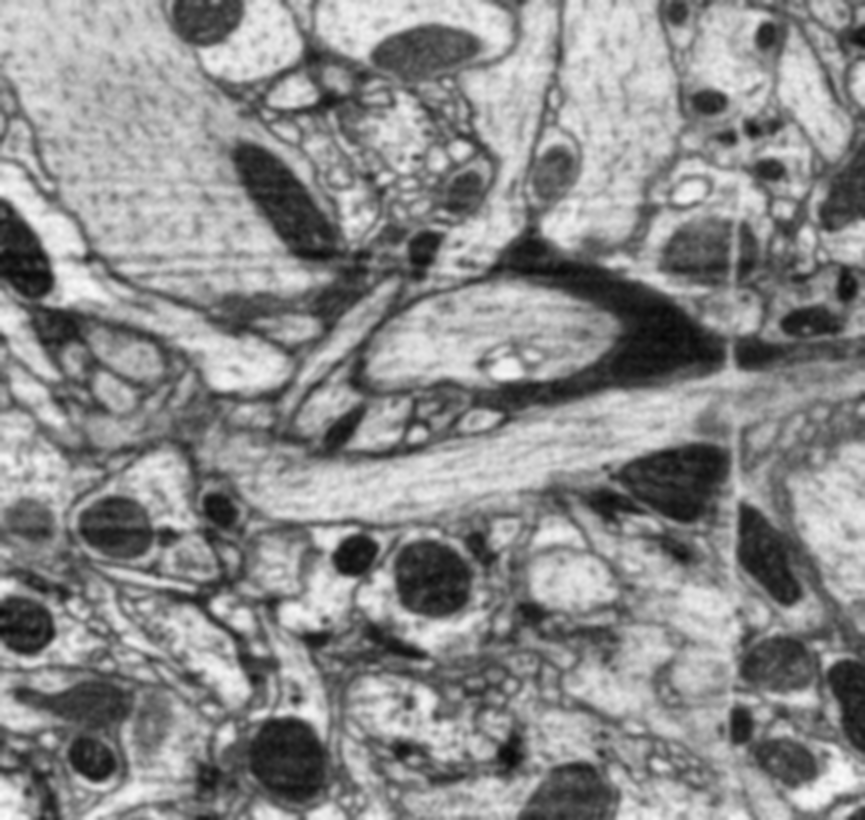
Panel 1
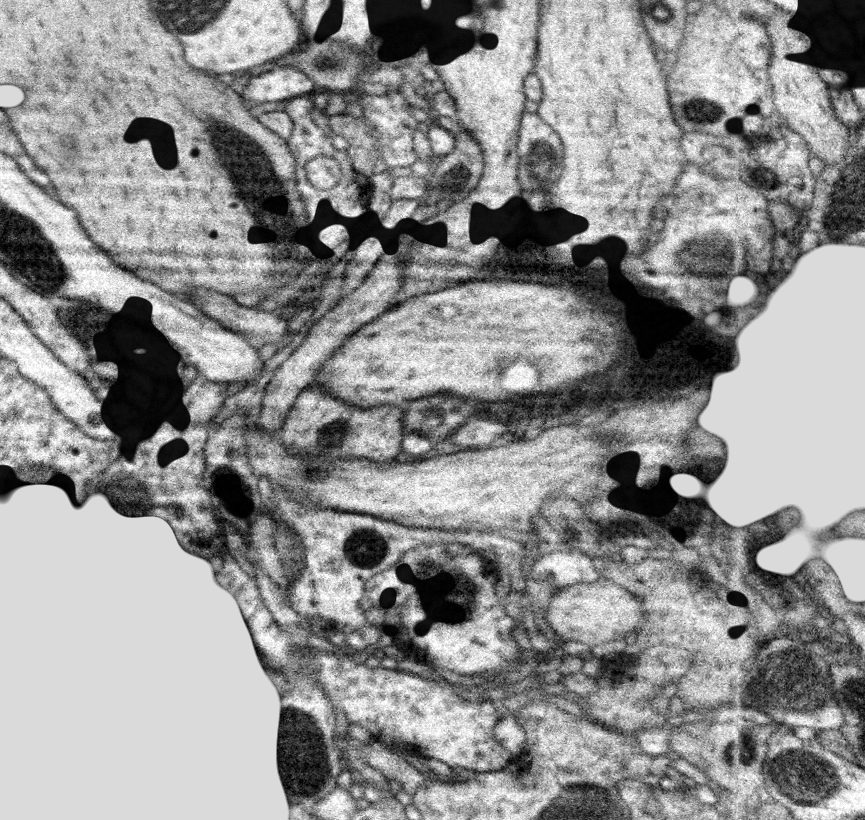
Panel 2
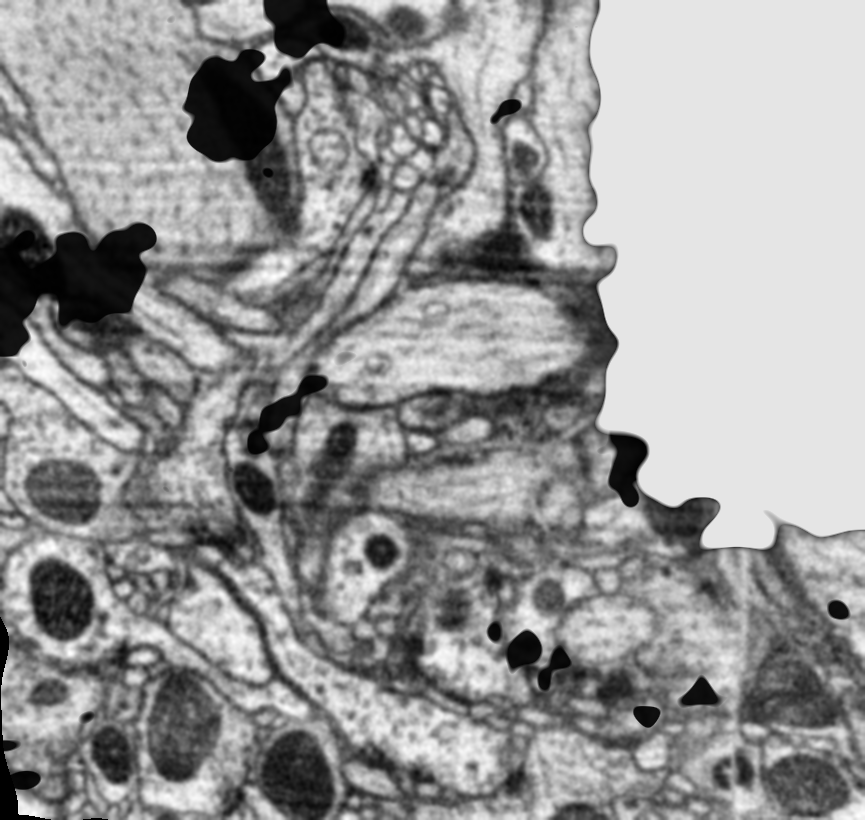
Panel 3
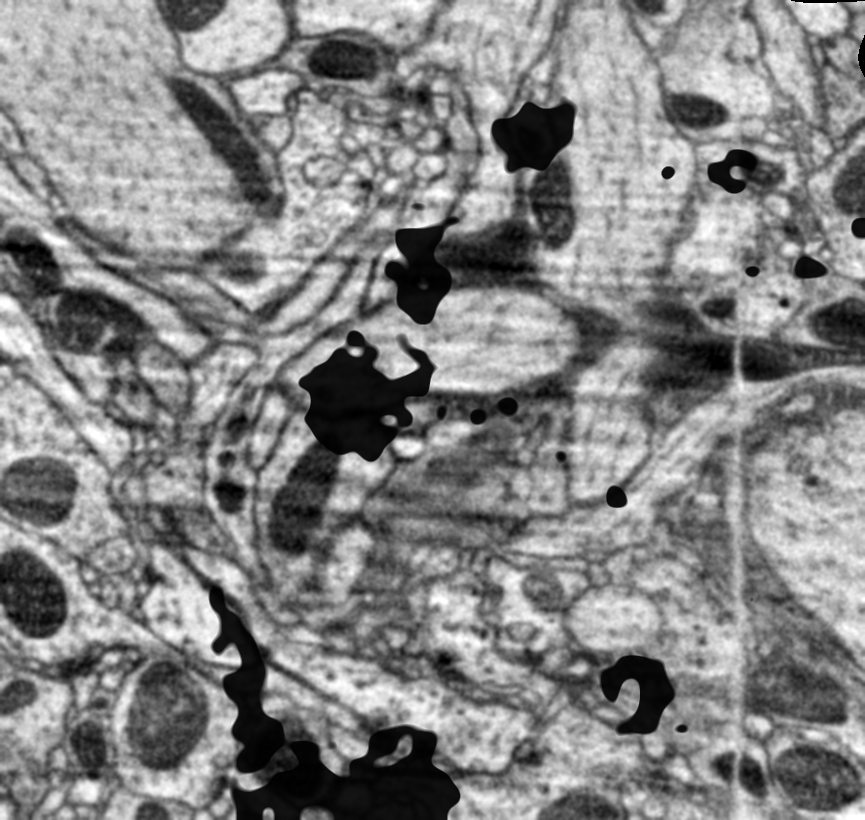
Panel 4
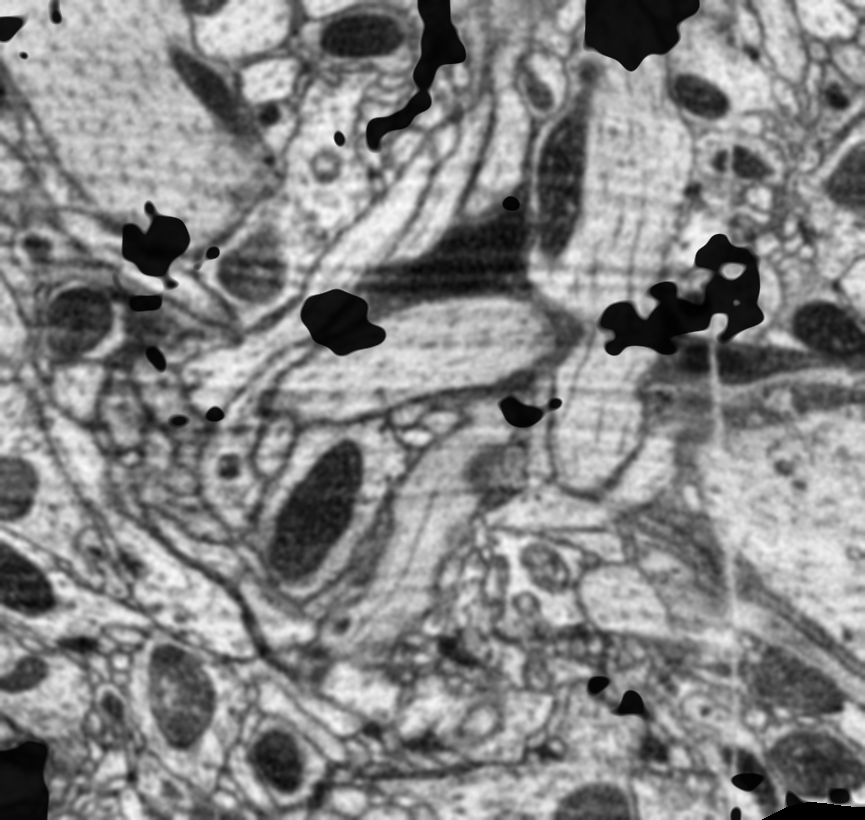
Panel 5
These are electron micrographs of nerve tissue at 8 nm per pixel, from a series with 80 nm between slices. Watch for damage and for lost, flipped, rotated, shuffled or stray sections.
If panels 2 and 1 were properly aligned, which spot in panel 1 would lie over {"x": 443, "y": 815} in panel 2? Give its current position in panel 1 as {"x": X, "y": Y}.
{"x": 436, "y": 811}

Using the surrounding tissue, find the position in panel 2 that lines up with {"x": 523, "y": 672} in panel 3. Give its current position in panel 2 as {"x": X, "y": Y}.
{"x": 524, "y": 655}

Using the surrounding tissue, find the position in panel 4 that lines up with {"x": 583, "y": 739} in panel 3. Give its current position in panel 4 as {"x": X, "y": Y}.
{"x": 590, "y": 721}

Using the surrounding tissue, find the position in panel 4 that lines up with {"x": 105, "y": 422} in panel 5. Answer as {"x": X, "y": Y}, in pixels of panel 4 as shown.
{"x": 131, "y": 421}

